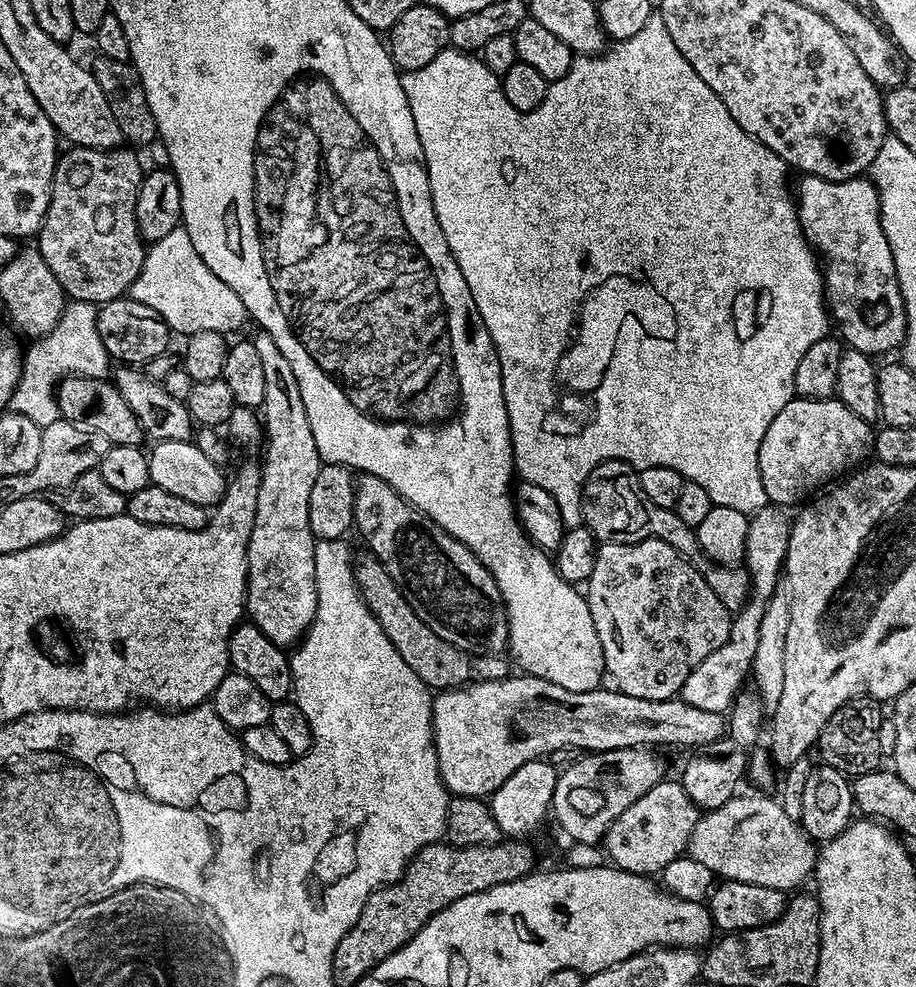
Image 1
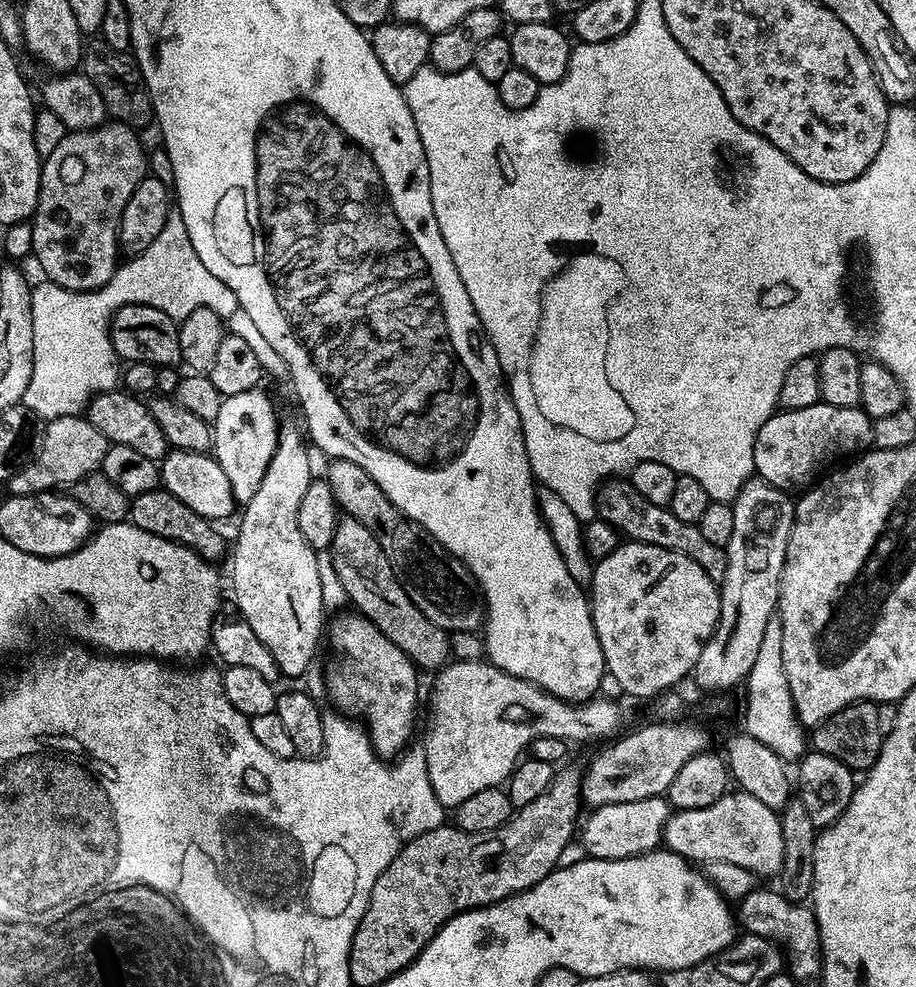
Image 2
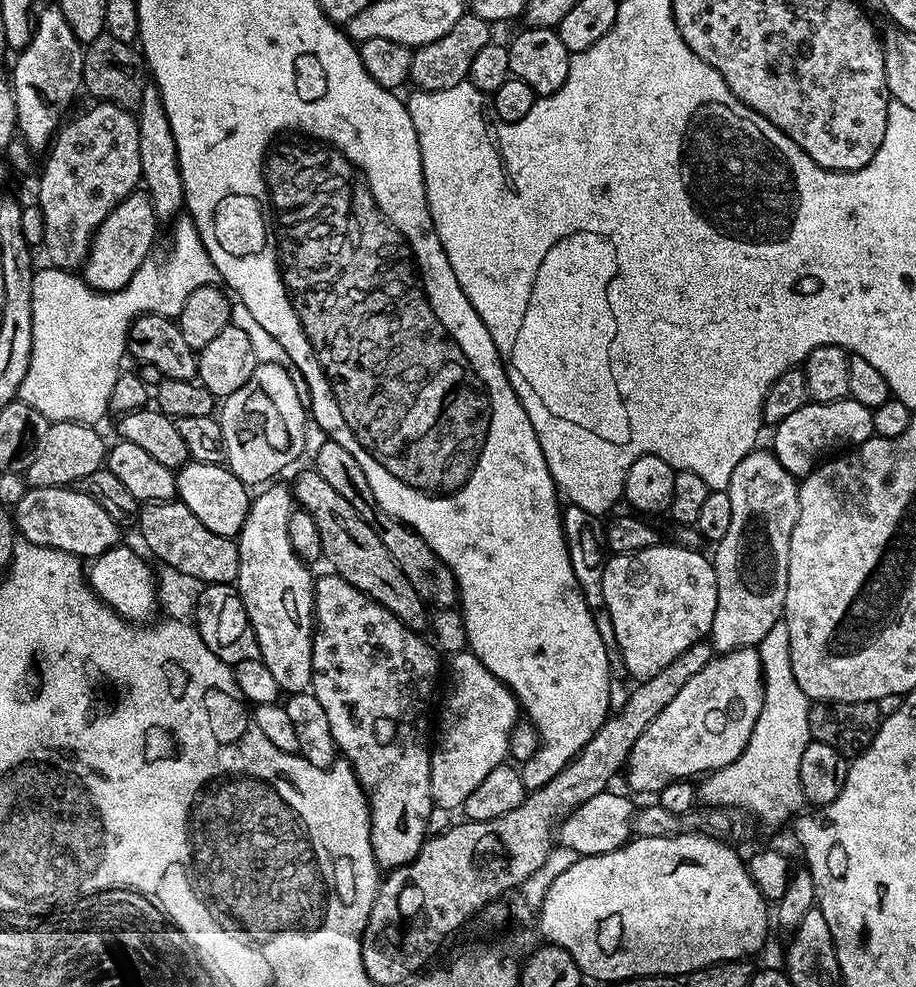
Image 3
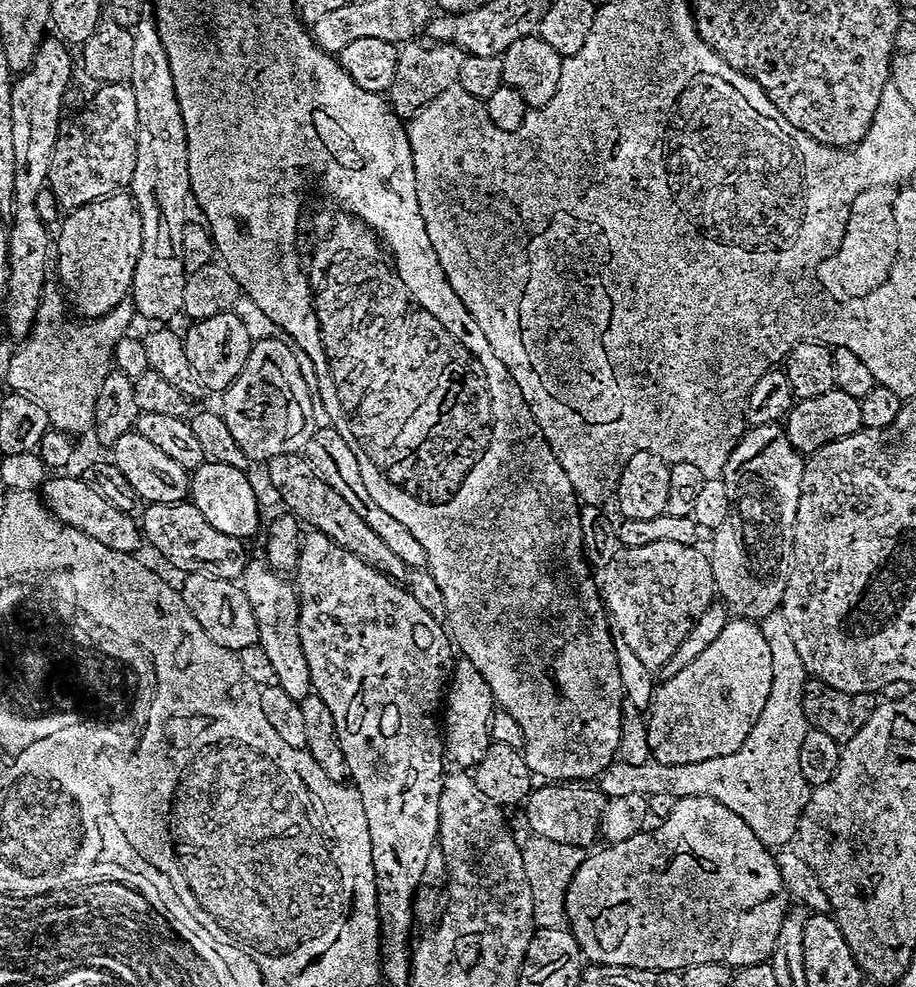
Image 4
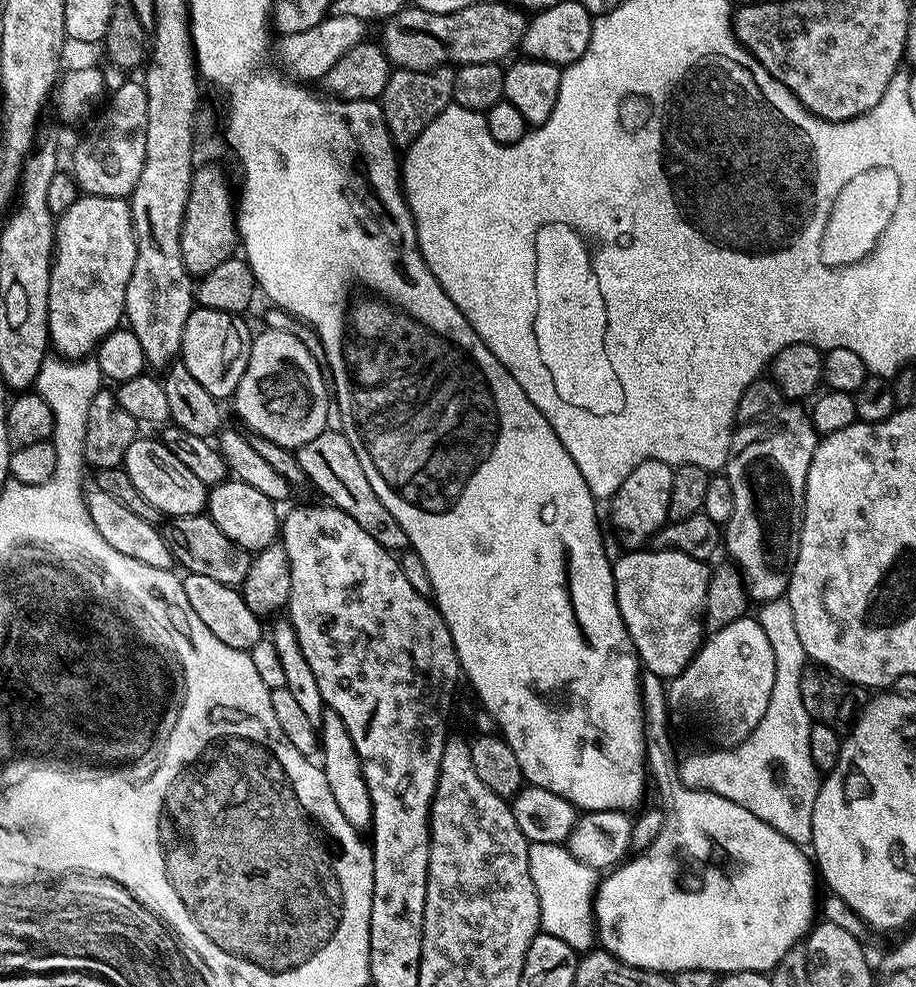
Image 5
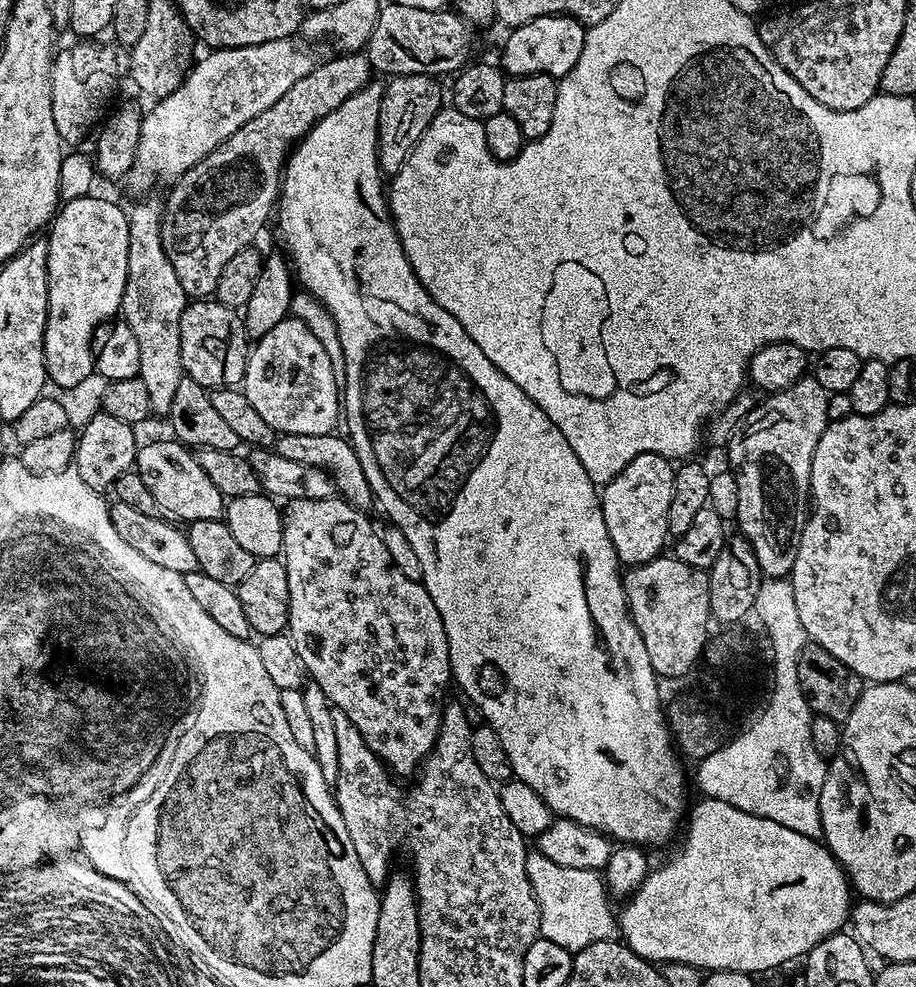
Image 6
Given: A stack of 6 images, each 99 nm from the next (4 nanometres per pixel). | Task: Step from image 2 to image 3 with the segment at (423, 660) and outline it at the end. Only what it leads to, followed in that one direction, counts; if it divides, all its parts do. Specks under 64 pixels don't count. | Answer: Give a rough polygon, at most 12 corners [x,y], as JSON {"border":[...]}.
{"border":[[320,472],[298,473],[293,501],[323,559],[406,627],[429,609],[382,538]]}

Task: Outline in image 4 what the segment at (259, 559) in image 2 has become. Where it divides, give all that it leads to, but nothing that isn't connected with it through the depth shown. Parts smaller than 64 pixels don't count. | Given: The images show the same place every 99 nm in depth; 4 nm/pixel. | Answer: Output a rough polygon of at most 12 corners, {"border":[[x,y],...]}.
{"border":[[249,559],[242,577],[278,687],[312,691],[291,579]]}

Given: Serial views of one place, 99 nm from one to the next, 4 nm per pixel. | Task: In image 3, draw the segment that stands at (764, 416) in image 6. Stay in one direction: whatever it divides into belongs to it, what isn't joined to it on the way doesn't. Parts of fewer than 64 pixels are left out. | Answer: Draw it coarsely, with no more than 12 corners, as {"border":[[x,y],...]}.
{"border":[[742,458],[711,557],[710,643],[756,648],[784,615],[797,477]]}

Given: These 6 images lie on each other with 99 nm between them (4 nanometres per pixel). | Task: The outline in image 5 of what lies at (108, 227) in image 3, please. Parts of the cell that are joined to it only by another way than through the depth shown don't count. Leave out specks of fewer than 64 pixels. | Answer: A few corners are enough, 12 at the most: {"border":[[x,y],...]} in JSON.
{"border":[[127,199],[58,216],[48,339],[79,362],[124,316]]}

